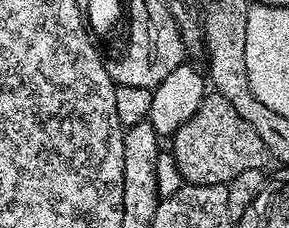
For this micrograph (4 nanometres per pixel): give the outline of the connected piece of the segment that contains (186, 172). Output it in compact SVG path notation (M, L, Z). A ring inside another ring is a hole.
M210 91L202 100L199 110L183 122L171 137L173 143L172 163L175 172L182 176L185 184L223 184L228 185L243 170L264 169L271 157L263 138L255 134L251 122L239 114L236 103L227 102L225 96Z

